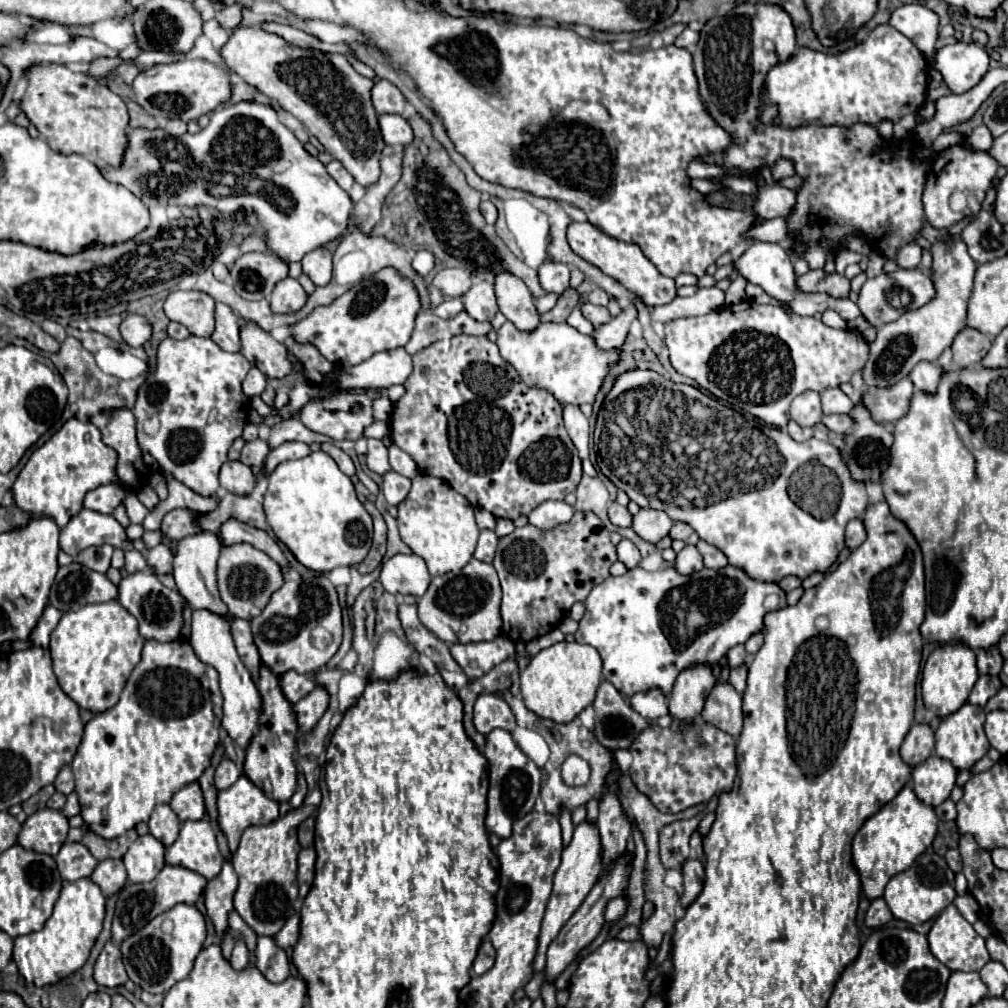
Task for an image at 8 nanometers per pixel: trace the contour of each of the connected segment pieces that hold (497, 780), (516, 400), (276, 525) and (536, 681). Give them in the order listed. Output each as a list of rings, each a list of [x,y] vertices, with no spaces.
[[[492,730],[486,736],[484,756],[488,760],[488,812],[486,828],[498,838],[508,838],[512,834],[512,822],[526,816],[540,794],[540,768],[518,748],[508,730]]]
[[[458,334],[458,336],[452,336],[450,340],[438,340],[438,342],[430,344],[428,348],[420,350],[418,354],[414,354],[412,360],[414,360],[414,372],[404,382],[406,392],[396,402],[392,418],[390,418],[390,428],[392,428],[390,438],[398,448],[402,448],[404,452],[408,452],[414,458],[414,462],[418,464],[418,468],[424,474],[430,474],[430,476],[446,480],[472,506],[484,508],[490,514],[494,514],[496,518],[508,518],[508,520],[516,520],[518,516],[528,514],[530,510],[534,510],[544,500],[564,500],[564,496],[568,492],[576,490],[576,486],[578,486],[578,482],[582,478],[582,462],[580,462],[578,452],[576,452],[576,448],[574,448],[574,444],[572,444],[572,440],[570,440],[570,436],[568,436],[568,432],[566,432],[566,428],[562,424],[562,406],[560,406],[560,402],[548,390],[526,386],[522,382],[522,378],[516,374],[516,370],[500,356],[498,346],[494,342],[490,342],[486,336]]]
[[[318,450],[306,458],[278,464],[268,482],[264,494],[268,524],[300,564],[316,572],[330,572],[336,566],[356,566],[368,556],[374,536],[372,518],[356,498],[352,480],[326,452]]]
[[[558,642],[540,650],[526,670],[520,674],[524,704],[538,716],[558,724],[574,720],[584,708],[594,702],[594,694],[602,682],[602,660],[592,646],[578,642]]]

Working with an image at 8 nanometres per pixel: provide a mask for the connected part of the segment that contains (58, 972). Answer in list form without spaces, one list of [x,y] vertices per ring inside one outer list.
[[[90,878],[64,884],[60,898],[54,904],[54,912],[44,928],[40,932],[14,939],[12,958],[28,984],[36,984],[38,988],[56,984],[86,964],[90,950],[102,930],[104,904],[106,898]]]

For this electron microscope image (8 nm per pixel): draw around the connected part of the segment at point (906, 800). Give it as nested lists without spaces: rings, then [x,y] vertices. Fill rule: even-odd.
[[[904,786],[894,800],[870,816],[852,840],[852,866],[858,870],[862,892],[868,900],[880,898],[888,880],[902,870],[908,870],[912,862],[932,844],[938,828],[934,808],[922,804],[910,786]]]

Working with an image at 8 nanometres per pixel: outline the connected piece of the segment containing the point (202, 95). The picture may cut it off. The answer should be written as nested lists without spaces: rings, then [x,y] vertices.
[[[182,58],[172,64],[152,66],[136,76],[132,88],[134,88],[136,102],[146,110],[146,114],[164,116],[164,118],[180,118],[184,122],[198,120],[200,116],[228,104],[232,96],[230,72],[226,72],[222,66],[216,66],[200,58],[196,60]]]

